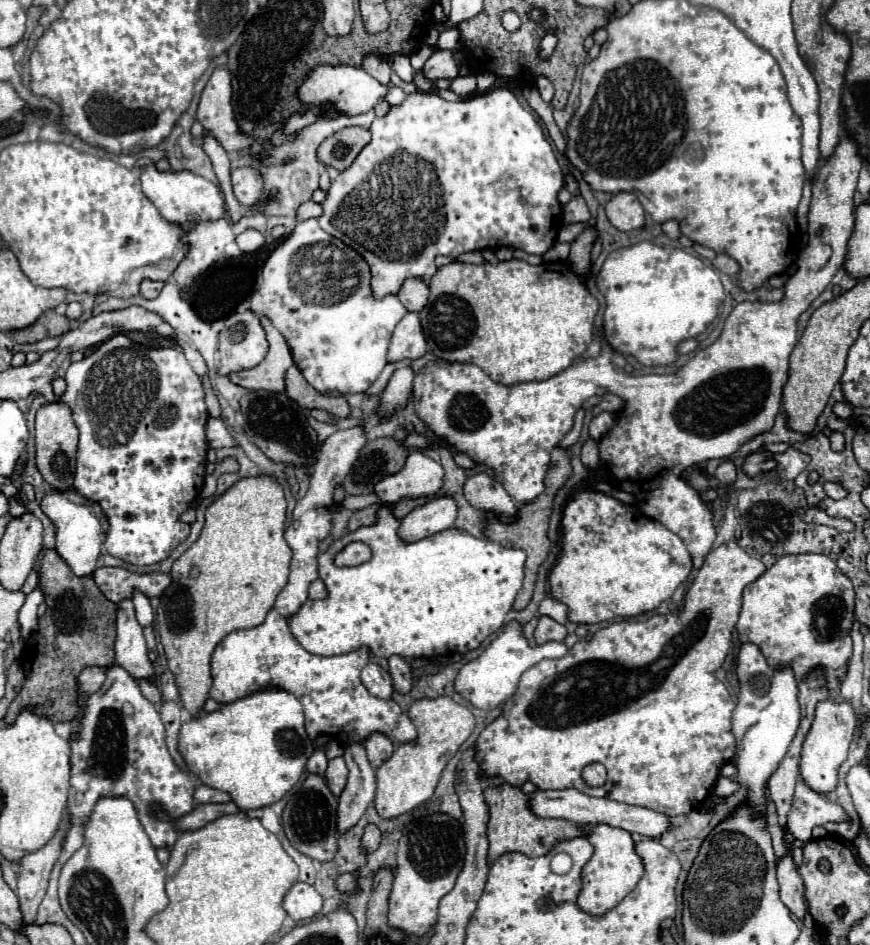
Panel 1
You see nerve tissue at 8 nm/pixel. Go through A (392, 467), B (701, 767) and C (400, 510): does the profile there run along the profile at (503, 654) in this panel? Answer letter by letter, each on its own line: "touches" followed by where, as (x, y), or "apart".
A: apart
B: touches (530, 667)
C: apart

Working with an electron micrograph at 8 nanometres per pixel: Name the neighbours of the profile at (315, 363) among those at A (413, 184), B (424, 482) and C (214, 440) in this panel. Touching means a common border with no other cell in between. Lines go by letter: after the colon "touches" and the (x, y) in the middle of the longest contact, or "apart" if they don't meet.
A: touches (361, 255)
B: apart
C: apart

